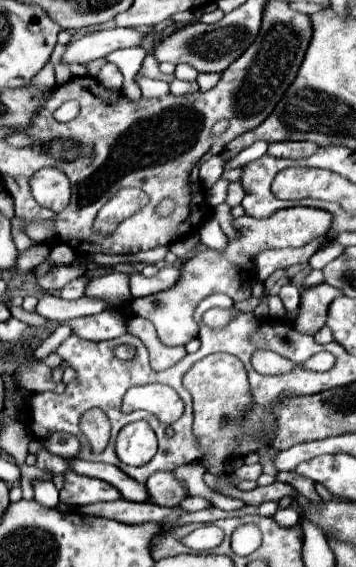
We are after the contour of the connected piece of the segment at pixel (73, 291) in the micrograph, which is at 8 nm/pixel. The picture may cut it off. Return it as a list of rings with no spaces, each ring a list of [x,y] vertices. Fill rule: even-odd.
[[[78,277],[74,281],[70,281],[62,291],[60,291],[60,299],[78,299],[84,295],[84,285],[90,281],[90,277]]]

